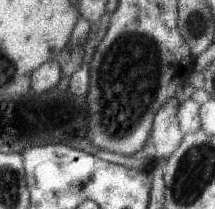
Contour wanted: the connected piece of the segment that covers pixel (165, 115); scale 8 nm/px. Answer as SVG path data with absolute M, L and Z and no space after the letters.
M171 97L162 102L162 106L156 110L150 128L150 142L156 150L156 158L166 158L178 147L183 138L178 128L177 111L180 103Z

